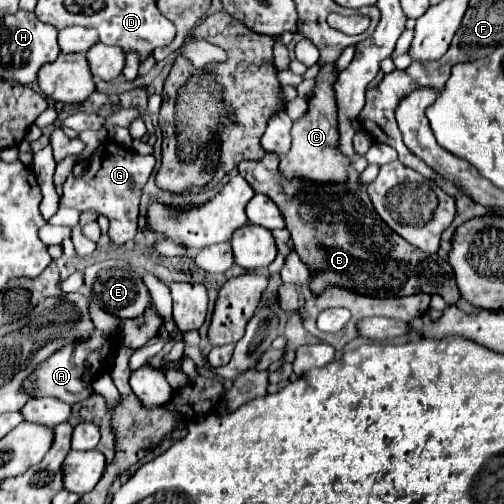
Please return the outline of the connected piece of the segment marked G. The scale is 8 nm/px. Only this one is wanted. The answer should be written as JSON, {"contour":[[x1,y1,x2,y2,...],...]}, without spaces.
{"contour":[[104,143,92,153,88,173,84,173,84,177,70,175,66,179,60,207,74,207,78,211,96,209,110,219,110,239,118,245,126,243,136,235,140,195,146,181,154,173,154,167,154,155,138,155,132,149,128,151,122,147,112,147,112,143]]}

